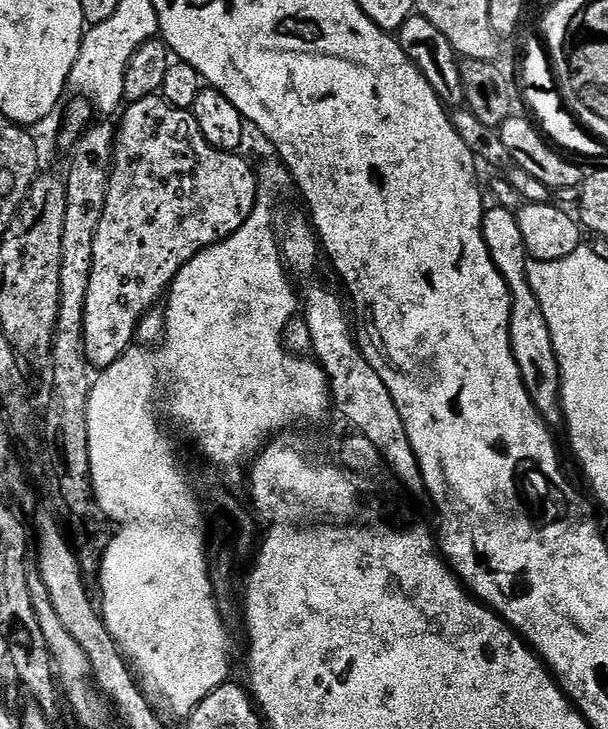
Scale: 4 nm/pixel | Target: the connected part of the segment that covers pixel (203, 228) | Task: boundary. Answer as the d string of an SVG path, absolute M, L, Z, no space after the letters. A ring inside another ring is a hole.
M160 94L150 98L131 101L123 109L124 117L118 120L116 134L116 152L112 155L112 173L110 174L110 186L106 194L106 206L102 210L102 218L98 222L98 234L94 234L94 258L92 259L92 273L90 274L90 288L86 290L86 310L84 311L84 357L93 369L103 370L109 368L123 352L133 347L136 337L136 328L140 318L148 311L155 309L156 299L167 293L172 279L204 248L209 248L217 240L224 240L227 236L233 236L244 225L244 220L250 218L250 214L256 205L256 189L258 187L258 172L251 168L242 155L236 152L226 152L215 148L206 140L202 130L195 120L195 115L189 109L178 109L171 105Z

